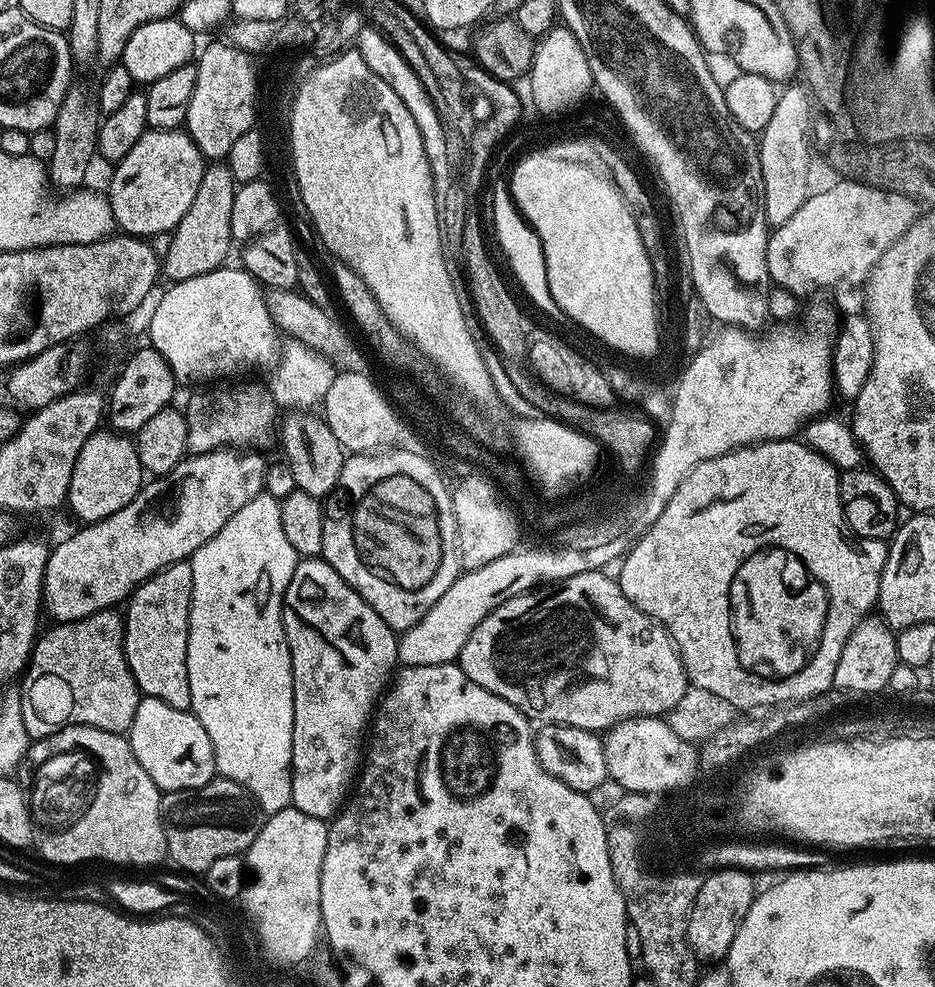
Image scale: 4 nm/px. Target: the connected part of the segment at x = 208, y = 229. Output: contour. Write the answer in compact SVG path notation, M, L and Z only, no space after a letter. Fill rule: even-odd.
M212 162L205 167L202 174L202 182L198 182L198 194L194 194L194 202L190 202L190 210L182 214L176 229L167 237L168 249L162 252L162 270L168 274L169 281L175 282L186 278L198 278L202 274L210 274L213 270L221 267L228 256L228 251L234 245L231 232L231 215L238 185L227 163Z

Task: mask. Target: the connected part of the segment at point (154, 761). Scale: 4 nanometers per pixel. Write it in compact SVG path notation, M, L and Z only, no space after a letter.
M144 696L134 710L134 722L126 733L134 758L150 774L161 793L206 786L217 775L214 746L202 722L190 710L174 710L153 696Z

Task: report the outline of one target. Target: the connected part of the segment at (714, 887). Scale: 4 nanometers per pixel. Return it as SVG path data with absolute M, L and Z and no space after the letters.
M722 868L703 877L696 904L688 915L688 945L701 961L723 961L727 957L740 920L746 918L746 910L750 910L758 895L757 881L755 884L752 880L753 873L739 872L737 868Z

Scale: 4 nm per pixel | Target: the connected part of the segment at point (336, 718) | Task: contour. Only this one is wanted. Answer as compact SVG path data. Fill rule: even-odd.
M300 558L284 595L284 633L292 655L294 734L291 807L327 821L350 795L362 760L362 741L374 709L397 667L397 633L322 558Z

